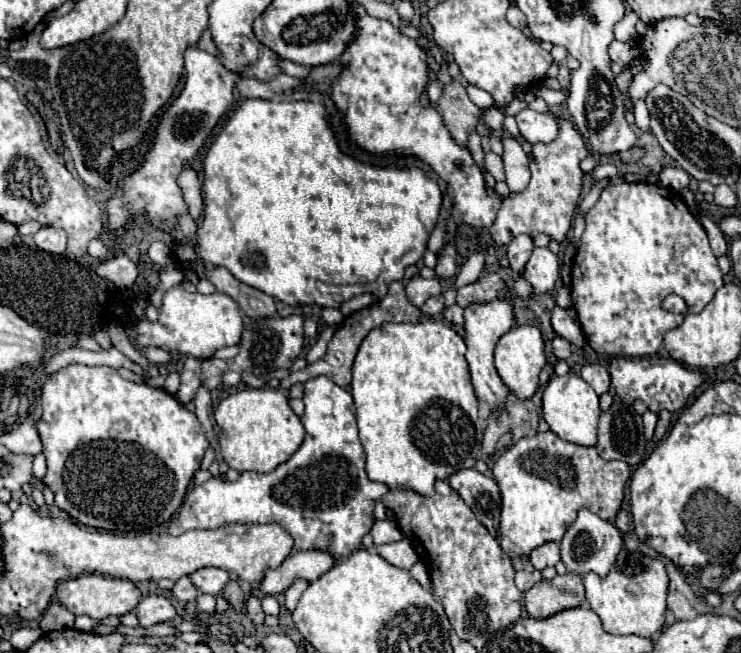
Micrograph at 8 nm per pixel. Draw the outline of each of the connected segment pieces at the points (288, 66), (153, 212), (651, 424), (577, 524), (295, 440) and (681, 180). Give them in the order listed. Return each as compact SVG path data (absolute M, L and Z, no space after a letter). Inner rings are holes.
M278 61L278 67L282 69L282 73L286 73L286 75L290 75L290 77L298 77L298 79L304 79L306 75L308 75L308 67L304 67L304 65L296 65L296 63L292 63L292 61Z
M188 47L184 53L186 63L186 85L174 105L162 117L154 147L148 151L148 159L142 163L138 171L124 179L124 195L114 197L106 203L108 207L108 225L112 233L122 233L132 213L146 211L150 213L150 221L160 229L168 231L176 225L176 215L186 211L184 199L180 195L180 187L176 185L176 177L182 169L184 161L192 161L198 149L204 145L206 137L218 123L218 119L228 111L232 103L232 91L238 79L238 73L226 69L222 61L198 47Z
M646 411L642 419L644 419L644 439L652 441L652 433L654 433L654 427L656 427L656 413Z
M580 509L576 521L568 527L564 539L560 541L560 555L562 555L562 563L566 565L566 569L574 575L586 575L586 573L594 571L596 575L606 577L608 569L614 565L622 545L624 545L622 533L610 521L600 519L598 515L594 515L588 509Z
M242 389L228 395L214 411L214 419L220 427L218 441L220 451L228 467L256 473L270 473L280 463L288 461L292 453L302 445L306 429L288 405L286 393L280 389Z
M666 167L660 171L660 185L672 191L680 191L690 183L690 175L680 167Z

